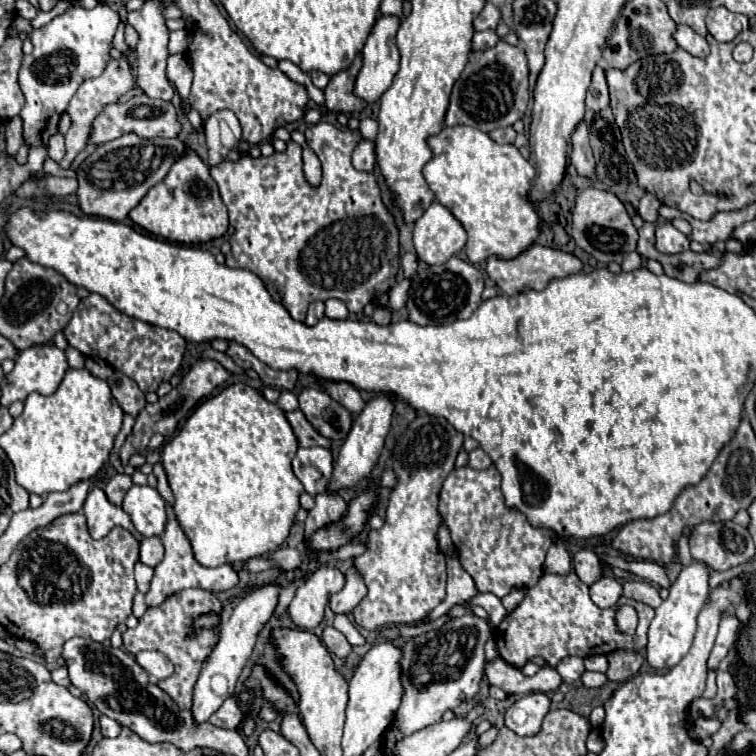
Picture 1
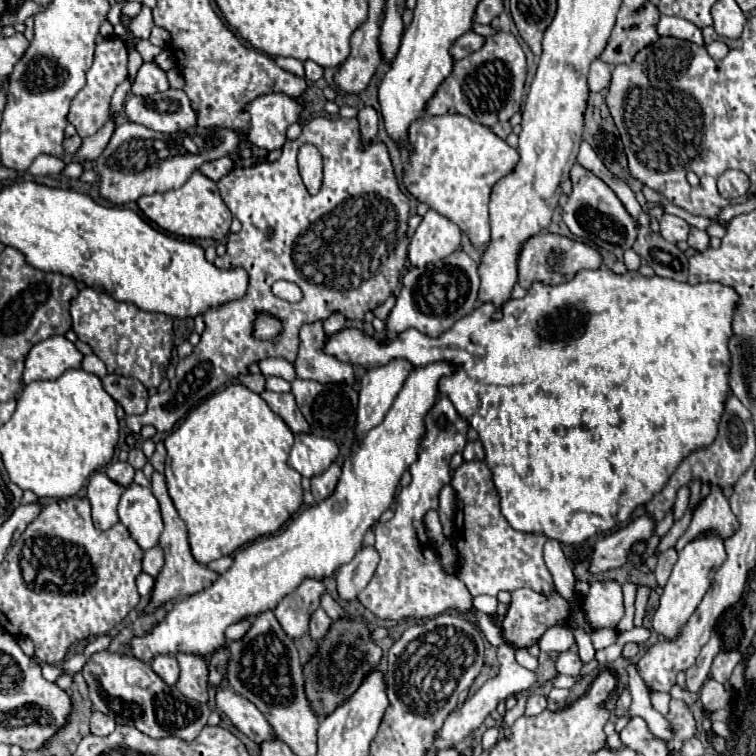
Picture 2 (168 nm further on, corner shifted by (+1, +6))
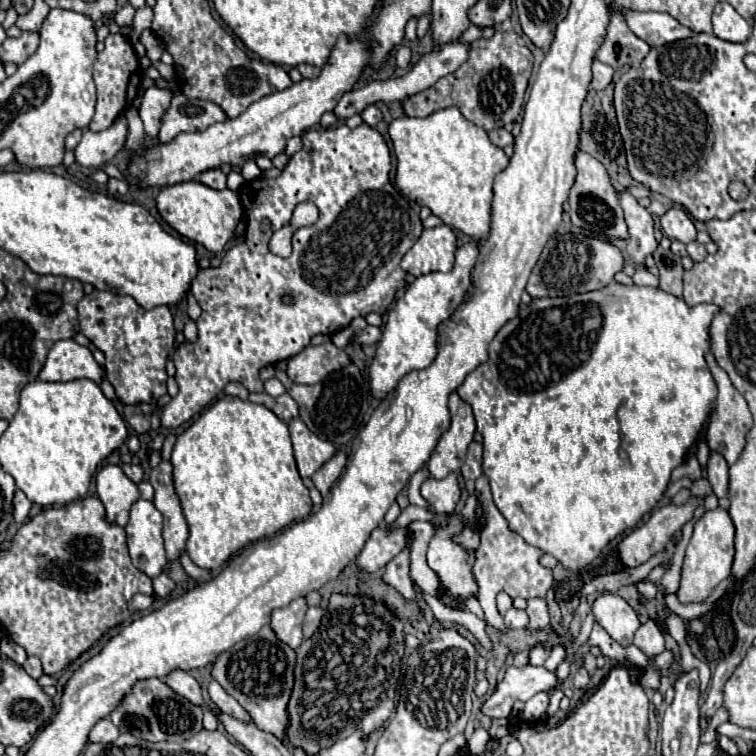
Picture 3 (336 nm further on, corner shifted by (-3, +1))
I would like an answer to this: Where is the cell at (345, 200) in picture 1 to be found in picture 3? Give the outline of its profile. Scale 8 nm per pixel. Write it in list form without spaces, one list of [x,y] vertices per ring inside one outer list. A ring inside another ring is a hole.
[[[342,123],[328,129],[308,129],[302,133],[302,143],[302,149],[290,157],[280,177],[254,179],[238,189],[248,217],[244,241],[238,241],[226,251],[220,267],[200,269],[192,279],[192,293],[202,307],[202,315],[196,321],[196,341],[184,341],[172,355],[180,391],[162,407],[160,421],[166,429],[178,427],[202,413],[230,381],[242,383],[248,391],[262,391],[258,377],[262,367],[298,355],[314,335],[330,337],[348,327],[354,317],[366,317],[372,311],[384,315],[396,299],[398,281],[406,281],[400,261],[422,235],[424,227],[418,213],[390,183],[390,149],[384,137],[366,123],[356,129]],[[302,201],[310,201],[320,209],[318,221],[294,233],[294,251],[290,257],[284,259],[270,253],[270,235],[288,223],[294,207]],[[284,295],[292,297],[290,305],[282,301]]]

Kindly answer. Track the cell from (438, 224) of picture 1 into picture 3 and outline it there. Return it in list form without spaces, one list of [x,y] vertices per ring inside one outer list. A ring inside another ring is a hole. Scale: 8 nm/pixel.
[[[448,225],[424,229],[414,247],[402,257],[400,267],[414,275],[426,275],[432,271],[450,271],[454,267],[456,235]]]

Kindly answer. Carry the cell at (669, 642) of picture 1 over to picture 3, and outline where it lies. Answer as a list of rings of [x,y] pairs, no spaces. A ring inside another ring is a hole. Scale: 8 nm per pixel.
[[[716,507],[712,511],[706,511],[696,523],[694,533],[686,549],[686,559],[682,567],[682,581],[678,599],[682,603],[702,603],[712,589],[730,575],[734,561],[734,523],[726,509]]]

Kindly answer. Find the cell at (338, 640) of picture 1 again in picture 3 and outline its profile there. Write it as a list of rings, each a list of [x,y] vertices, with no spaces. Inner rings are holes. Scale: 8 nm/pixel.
[[[308,607],[306,611],[306,617],[304,617],[304,623],[302,623],[302,631],[304,631],[304,637],[312,637],[312,633],[318,629],[320,625],[320,619],[322,619],[322,609],[320,607]]]

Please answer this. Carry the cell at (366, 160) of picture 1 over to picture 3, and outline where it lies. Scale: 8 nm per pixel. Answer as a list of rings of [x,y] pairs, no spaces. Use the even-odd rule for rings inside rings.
[[[370,105],[370,107],[366,107],[362,113],[362,119],[364,119],[364,123],[368,123],[370,127],[376,127],[376,123],[382,119],[382,113],[380,113],[380,109],[376,107],[376,105]]]

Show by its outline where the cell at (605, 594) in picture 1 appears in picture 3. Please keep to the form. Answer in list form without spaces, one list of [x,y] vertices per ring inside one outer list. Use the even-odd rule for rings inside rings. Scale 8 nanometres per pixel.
[[[602,595],[594,603],[596,621],[616,639],[620,645],[630,645],[636,629],[640,627],[636,611],[618,595]]]

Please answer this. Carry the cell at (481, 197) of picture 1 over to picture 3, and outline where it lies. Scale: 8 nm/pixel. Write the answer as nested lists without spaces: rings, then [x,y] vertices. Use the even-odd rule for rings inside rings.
[[[458,107],[434,111],[428,117],[400,117],[388,125],[396,153],[395,184],[407,199],[430,207],[452,229],[472,239],[486,239],[490,231],[492,179],[504,171],[508,157],[490,143],[488,133],[470,123]]]

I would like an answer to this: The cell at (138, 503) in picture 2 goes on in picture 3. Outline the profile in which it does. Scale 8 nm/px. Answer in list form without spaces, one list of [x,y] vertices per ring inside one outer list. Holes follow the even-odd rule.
[[[138,499],[132,505],[126,535],[134,567],[150,579],[158,577],[166,565],[166,551],[162,541],[162,515],[152,501]]]

